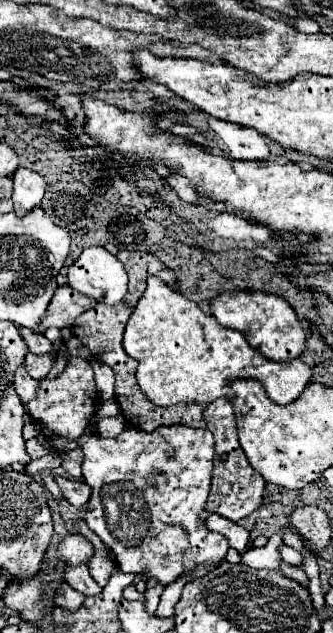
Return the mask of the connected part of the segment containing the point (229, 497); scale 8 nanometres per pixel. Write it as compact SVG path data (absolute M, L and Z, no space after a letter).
M217 398L203 410L205 428L215 436L215 460L213 460L213 478L211 478L211 492L205 504L207 512L215 512L227 520L241 520L255 512L263 500L265 480L257 470L253 470L245 458L245 452L239 446L237 430L235 430L235 414L233 406L227 398Z

